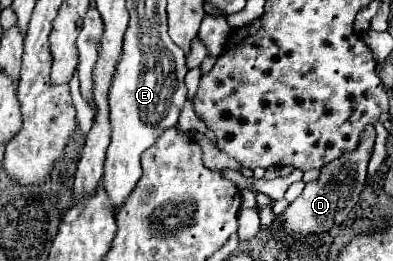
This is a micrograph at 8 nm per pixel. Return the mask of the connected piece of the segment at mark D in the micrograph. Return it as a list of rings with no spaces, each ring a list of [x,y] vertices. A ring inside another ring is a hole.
[[[366,126],[364,132],[360,134],[360,142],[356,150],[344,152],[340,158],[320,168],[318,180],[308,182],[304,192],[286,208],[284,212],[286,232],[298,236],[298,226],[310,226],[310,234],[322,234],[322,232],[328,232],[334,224],[344,222],[346,214],[352,210],[352,206],[356,206],[360,192],[366,184],[366,168],[368,168],[368,160],[372,154],[374,138],[376,138],[374,126]]]

